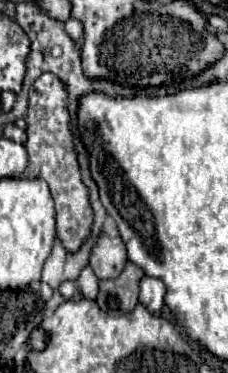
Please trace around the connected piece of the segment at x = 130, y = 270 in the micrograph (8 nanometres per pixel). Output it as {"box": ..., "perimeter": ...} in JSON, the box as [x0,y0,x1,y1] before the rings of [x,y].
{"box":[96,262,142,316],"perimeter":[[[128,262],[118,278],[100,280],[100,292],[96,298],[98,306],[110,316],[122,316],[132,312],[138,304],[138,284],[142,276],[142,268]]]}

